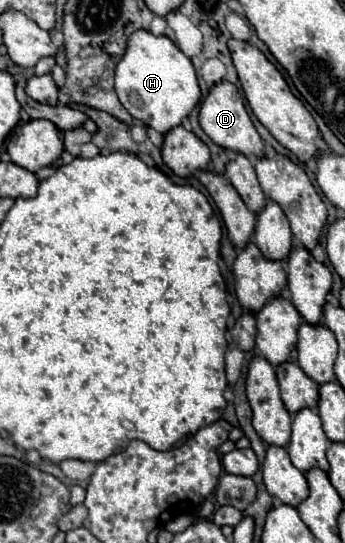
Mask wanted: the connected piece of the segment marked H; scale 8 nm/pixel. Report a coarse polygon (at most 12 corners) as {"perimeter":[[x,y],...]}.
{"perimeter":[[130,34],[116,64],[122,106],[160,134],[200,100],[168,36]]}

